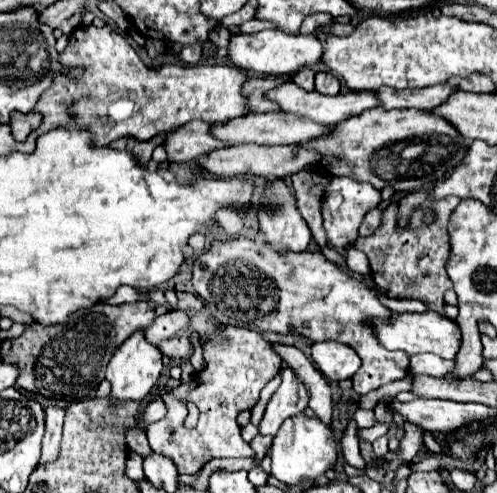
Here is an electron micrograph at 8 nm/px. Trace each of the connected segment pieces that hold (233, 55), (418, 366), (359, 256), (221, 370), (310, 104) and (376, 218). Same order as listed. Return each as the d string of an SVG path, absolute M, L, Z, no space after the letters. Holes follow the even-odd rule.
M261 30L257 34L231 36L229 48L227 48L227 58L241 72L283 78L283 76L289 76L289 74L305 68L305 66L315 66L321 60L321 44L311 34L309 36L303 36L303 34L289 36L279 30Z
M417 354L417 356L411 356L409 370L417 374L427 374L427 376L445 376L451 372L451 366L455 366L453 360L447 362L433 354Z
M349 248L347 250L347 266L353 270L353 272L359 272L359 274L369 274L369 262L367 262L367 256L355 248Z
M225 324L221 336L229 340L225 346L213 346L211 338L207 338L207 366L201 370L191 382L181 384L173 392L161 390L161 398L165 400L169 412L163 420L147 426L147 438L153 452L171 458L177 464L179 474L195 474L205 462L211 458L241 458L253 456L251 446L241 438L241 428L237 424L237 416L241 410L255 406L263 386L281 370L281 360L273 352L271 342L267 342L259 332ZM239 340L245 340L239 344ZM187 404L195 404L199 408L199 422L193 430L185 428Z
M291 80L275 86L273 90L269 90L265 94L265 98L279 104L281 112L299 114L299 116L311 118L313 122L319 122L319 124L337 124L337 122L347 120L355 114L361 114L367 108L377 106L377 98L375 98L373 92L359 92L359 94L357 92L347 92L347 94L337 94L337 96L325 96L325 94L319 94L319 92L307 92L299 86L295 86Z
M375 208L373 212L369 212L369 214L365 216L361 228L359 228L359 236L369 236L375 228L379 228L381 216L383 216L383 210L379 210L379 208Z

